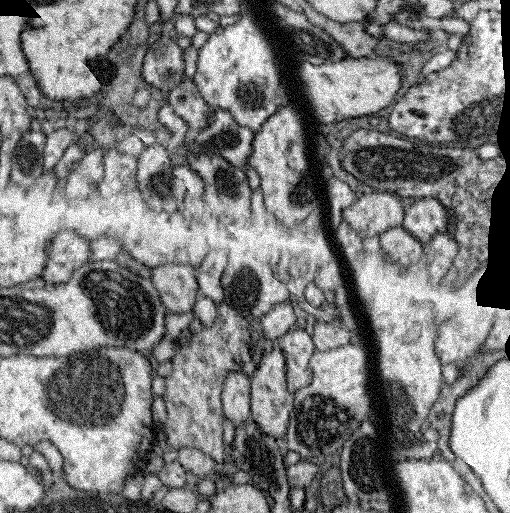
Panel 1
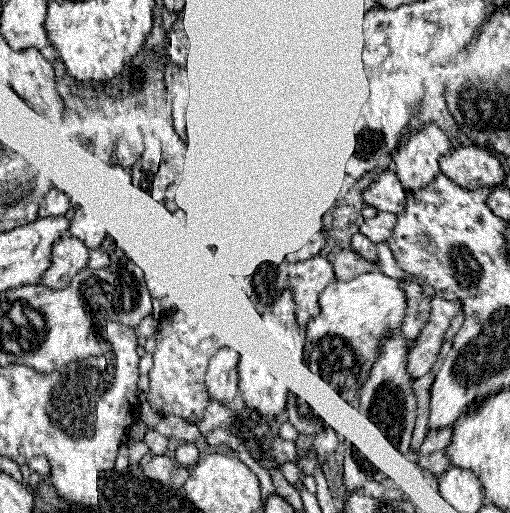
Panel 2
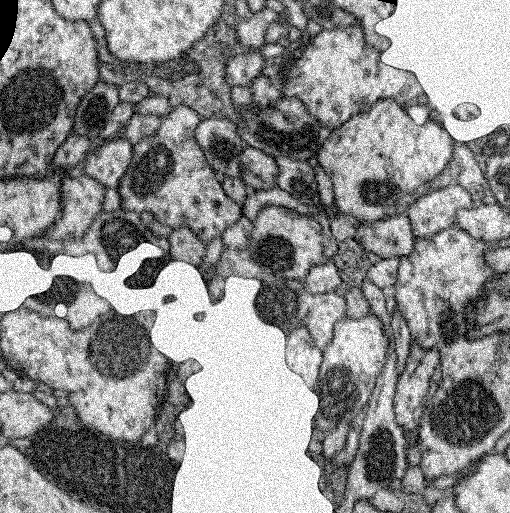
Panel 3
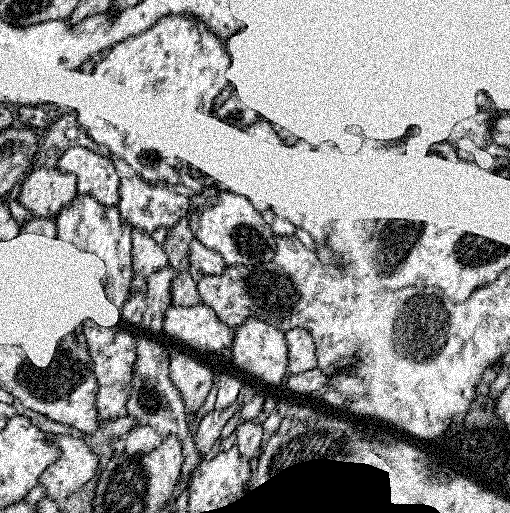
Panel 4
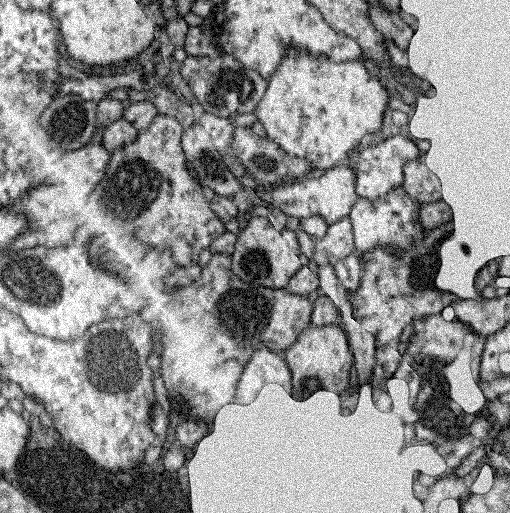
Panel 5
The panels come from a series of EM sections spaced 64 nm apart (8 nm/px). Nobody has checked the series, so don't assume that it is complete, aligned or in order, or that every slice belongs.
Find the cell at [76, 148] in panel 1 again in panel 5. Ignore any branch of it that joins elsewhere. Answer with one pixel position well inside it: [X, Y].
[141, 114]

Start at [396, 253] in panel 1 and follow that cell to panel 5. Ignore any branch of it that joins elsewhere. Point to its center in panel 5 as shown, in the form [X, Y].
[431, 216]

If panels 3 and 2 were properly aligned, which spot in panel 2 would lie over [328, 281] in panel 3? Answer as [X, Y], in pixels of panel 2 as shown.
[314, 245]

